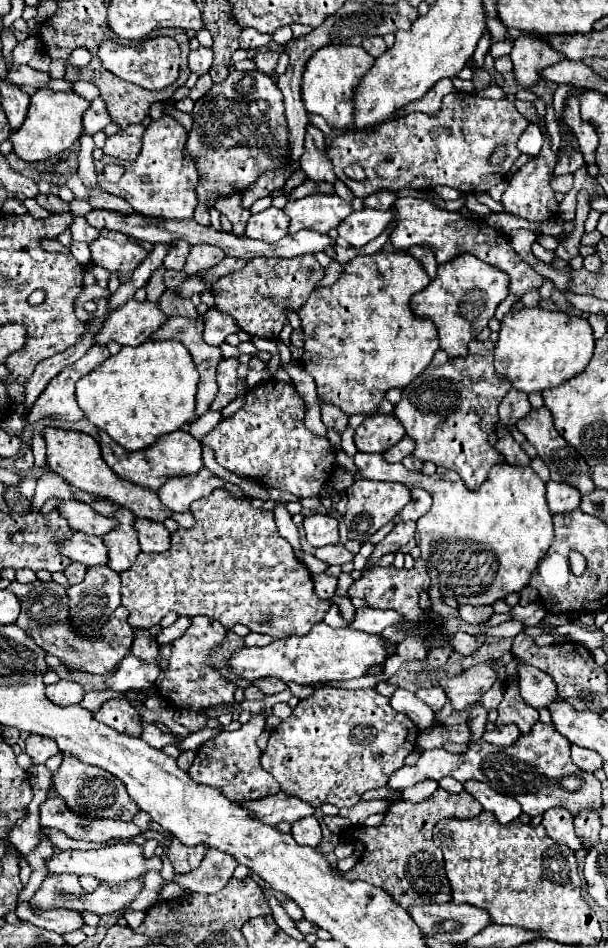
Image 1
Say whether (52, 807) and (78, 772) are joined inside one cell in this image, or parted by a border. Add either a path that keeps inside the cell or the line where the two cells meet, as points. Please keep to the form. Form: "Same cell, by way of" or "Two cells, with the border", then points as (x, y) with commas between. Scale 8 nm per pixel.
Two cells, with the border (54, 794), (60, 796), (65, 801), (69, 810), (81, 816), (94, 817), (94, 819), (113, 819), (123, 822), (133, 821)

